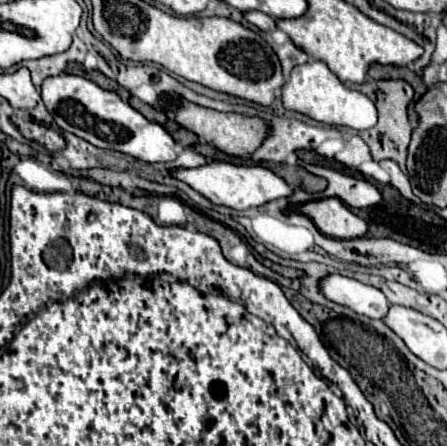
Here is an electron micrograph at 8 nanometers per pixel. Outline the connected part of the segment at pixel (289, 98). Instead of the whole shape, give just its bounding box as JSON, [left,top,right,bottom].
[282,61,376,131]

